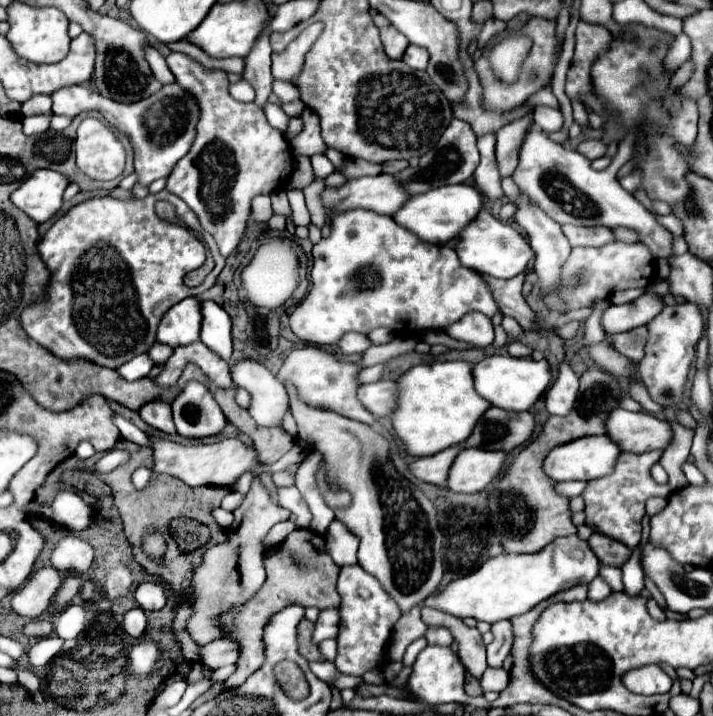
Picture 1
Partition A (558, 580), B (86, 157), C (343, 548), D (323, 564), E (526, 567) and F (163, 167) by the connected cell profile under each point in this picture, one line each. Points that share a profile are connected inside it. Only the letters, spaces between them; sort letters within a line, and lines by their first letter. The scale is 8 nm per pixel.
A E
B
C
D
F

